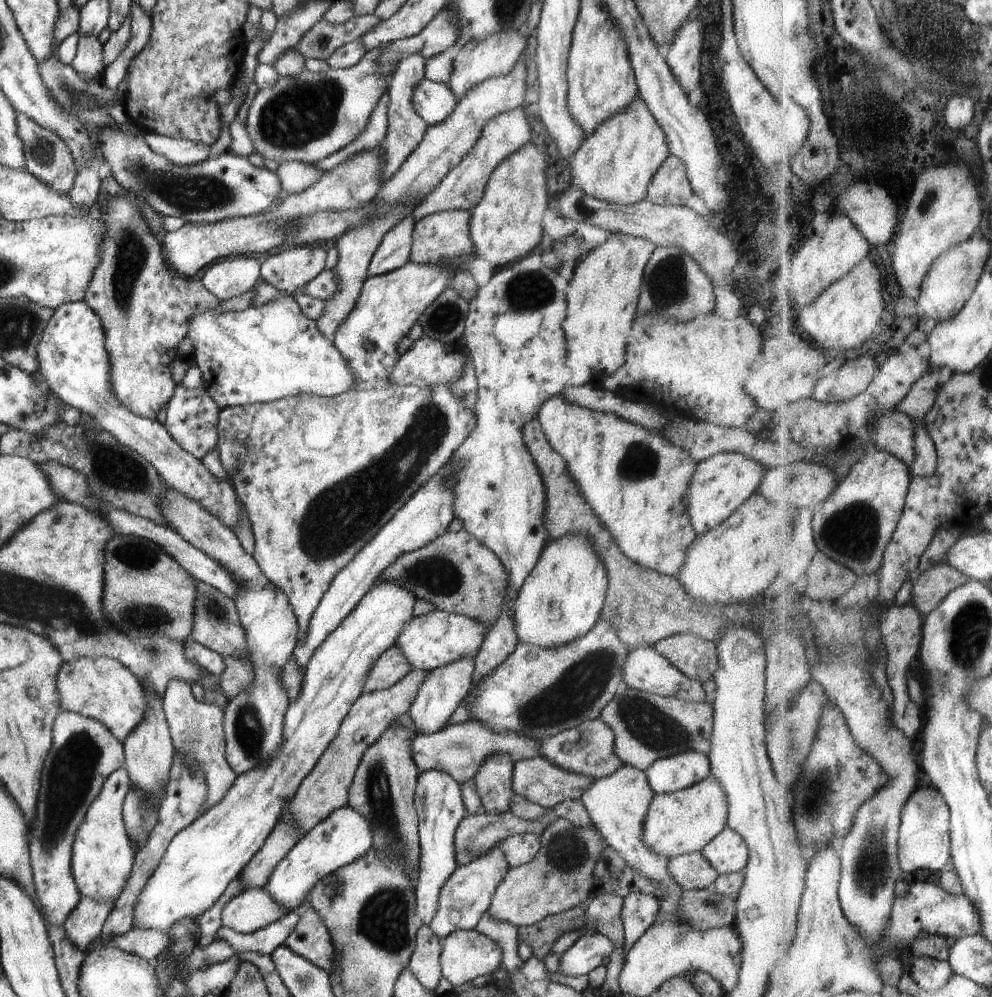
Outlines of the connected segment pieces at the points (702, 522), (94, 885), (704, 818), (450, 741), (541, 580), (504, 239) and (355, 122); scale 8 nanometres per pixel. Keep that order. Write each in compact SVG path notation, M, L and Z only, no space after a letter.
M718 453L700 461L692 475L687 513L697 535L703 535L724 522L744 501L757 492L765 468L740 453Z
M124 767L113 772L104 783L96 800L88 807L78 827L72 849L72 876L81 898L96 902L115 901L126 886L135 853L123 821L123 802L131 789L131 780Z
M710 774L691 787L668 794L654 795L643 824L643 841L652 852L667 859L701 852L727 826L728 801L724 789Z
M476 719L448 725L431 735L416 735L411 742L412 758L422 771L437 770L449 774L460 785L467 781L472 782L479 768L491 755L508 755L513 762L528 760L532 757L543 756L540 754L541 742L535 738L521 735L517 732L502 731L495 733L485 724Z
M568 533L557 539L552 539L542 549L536 566L527 576L513 602L513 620L517 639L520 643L550 648L587 635L601 616L608 583L603 562L586 535Z
M526 143L501 160L488 177L480 202L469 210L475 256L490 261L498 270L527 255L542 238L543 216L552 203L549 196L547 162L534 143Z
M386 45L370 49L364 53L356 66L347 69L330 69L323 73L315 73L304 68L295 77L280 77L270 88L258 91L250 106L245 122L253 149L266 161L283 163L300 161L317 163L332 156L335 152L353 143L368 124L369 116L376 108L383 94L387 94L396 68L391 70L389 77L379 69L379 60Z

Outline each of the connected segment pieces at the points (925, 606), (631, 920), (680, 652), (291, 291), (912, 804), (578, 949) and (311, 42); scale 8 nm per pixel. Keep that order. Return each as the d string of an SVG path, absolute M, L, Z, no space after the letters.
M948 562L940 563L914 578L913 600L924 616L934 612L957 588L970 580L967 574Z
M630 893L623 897L621 919L624 929L622 960L634 943L654 924L659 911L658 899L648 893Z
M680 633L659 640L653 647L688 678L701 683L713 680L714 671L719 665L714 641Z
M298 245L282 250L275 256L268 257L261 264L261 278L282 293L297 296L304 292L304 287L325 269L326 252L316 245Z
M920 787L908 800L903 812L900 856L903 870L907 874L915 870L938 870L943 872L953 860L951 839L951 806L936 787Z
M599 932L584 933L562 955L561 974L571 977L587 976L588 972L602 965L604 958L612 956L616 950L616 945L606 935Z
M375 14L352 16L342 24L328 24L318 20L302 37L297 50L305 60L318 59L327 61L335 50L344 44L360 39L364 33L372 30L381 20Z

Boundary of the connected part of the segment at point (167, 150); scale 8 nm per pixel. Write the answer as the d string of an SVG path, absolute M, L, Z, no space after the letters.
M142 132L146 144L155 152L168 157L173 164L193 165L211 156L209 145L188 139L175 139L155 132Z

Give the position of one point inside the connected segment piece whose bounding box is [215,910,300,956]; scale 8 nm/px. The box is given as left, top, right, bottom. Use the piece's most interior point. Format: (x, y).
(264, 941)

